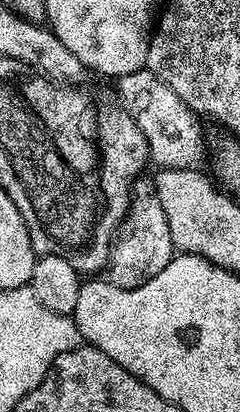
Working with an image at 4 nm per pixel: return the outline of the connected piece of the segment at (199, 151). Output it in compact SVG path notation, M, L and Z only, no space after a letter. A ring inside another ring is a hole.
M146 68L138 72L130 72L118 80L120 86L120 98L124 109L130 112L130 116L142 128L142 136L148 141L148 157L156 166L168 169L197 169L206 158L206 138L204 142L204 130L200 127L201 119L185 104L154 72Z

